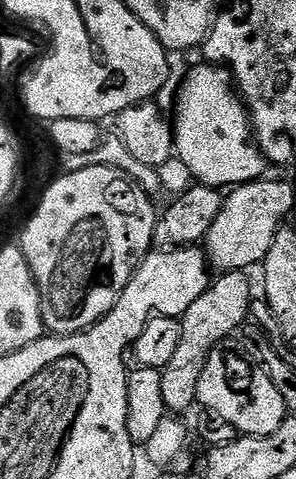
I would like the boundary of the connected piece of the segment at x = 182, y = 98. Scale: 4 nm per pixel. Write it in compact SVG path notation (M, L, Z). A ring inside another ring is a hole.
M201 63L198 69L186 72L177 90L173 115L175 156L185 164L196 184L225 191L264 178L268 162L255 142L249 110L235 92L230 74L224 68Z

